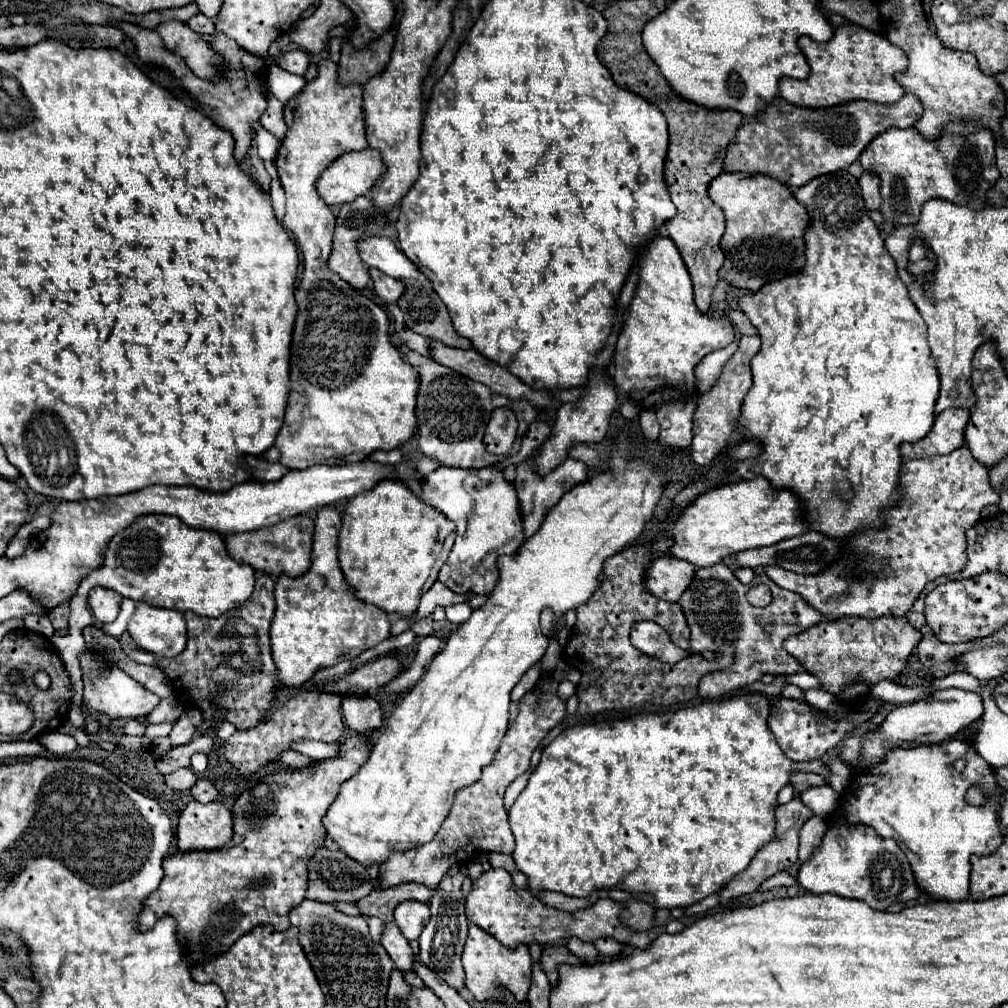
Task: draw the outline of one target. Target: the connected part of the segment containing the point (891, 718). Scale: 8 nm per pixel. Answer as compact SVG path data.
M948 688L948 690L934 690L932 694L924 696L922 700L916 700L912 704L896 706L888 712L884 722L876 726L876 730L866 732L862 738L862 760L858 760L860 766L874 766L880 760L886 758L886 754L894 748L900 748L904 742L908 744L940 744L948 738L954 738L958 732L968 728L972 722L980 720L984 714L982 696L978 692L968 692L960 688Z

